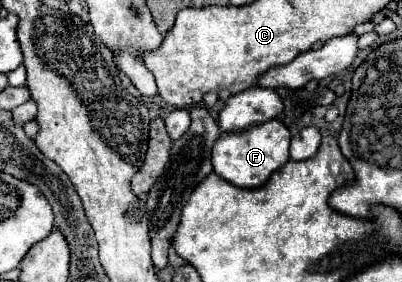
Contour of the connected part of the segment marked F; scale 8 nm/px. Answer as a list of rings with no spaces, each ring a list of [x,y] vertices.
[[[268,120],[266,124],[256,124],[254,128],[246,128],[246,132],[232,132],[232,136],[218,136],[212,148],[212,166],[214,172],[238,188],[258,188],[262,186],[270,174],[282,168],[290,156],[290,132],[278,120]]]

